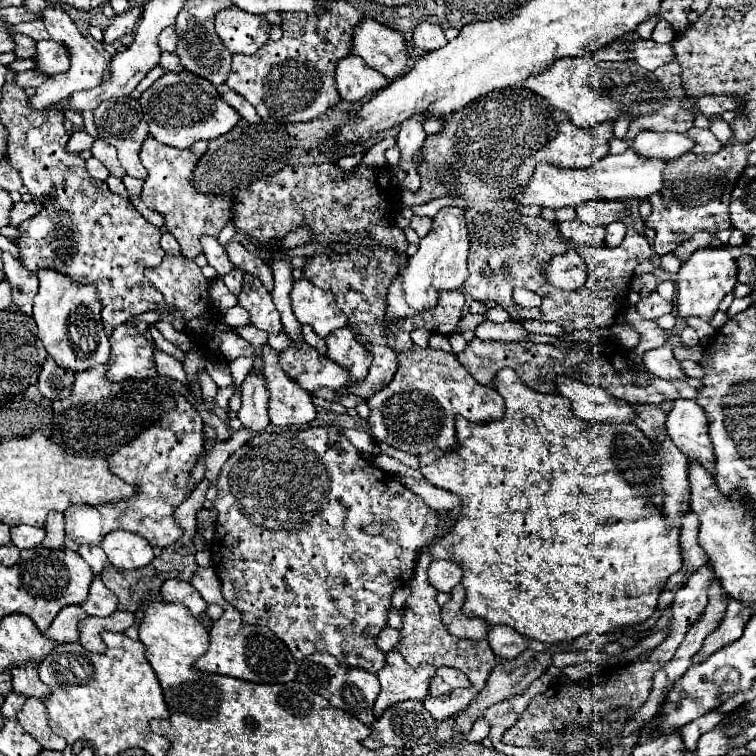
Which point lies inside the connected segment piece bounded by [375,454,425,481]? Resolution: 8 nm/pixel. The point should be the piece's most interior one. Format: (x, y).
(383, 461)

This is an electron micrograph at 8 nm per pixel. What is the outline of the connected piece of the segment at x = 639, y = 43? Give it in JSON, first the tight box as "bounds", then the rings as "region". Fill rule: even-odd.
{"bounds":[628,38,674,70],"region":[[[636,38],[630,42],[628,54],[632,60],[636,60],[642,68],[648,68],[648,70],[656,70],[658,66],[674,58],[672,44],[658,44],[654,40],[642,40],[642,38]]]}

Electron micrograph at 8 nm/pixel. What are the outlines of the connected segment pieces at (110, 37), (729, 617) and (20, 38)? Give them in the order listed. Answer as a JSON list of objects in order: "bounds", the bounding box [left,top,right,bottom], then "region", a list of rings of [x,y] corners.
[{"bounds":[102,8,142,44],"region":[[[132,8],[132,10],[128,10],[128,12],[116,16],[116,18],[112,20],[112,24],[104,30],[104,40],[102,40],[102,42],[104,42],[104,44],[114,44],[114,42],[120,42],[120,38],[122,38],[124,34],[134,32],[140,14],[142,14],[142,10]]]},{"bounds":[692,598,750,662],"region":[[[730,598],[726,614],[724,614],[720,626],[704,640],[704,646],[700,648],[700,652],[692,660],[694,662],[702,662],[710,654],[714,654],[716,650],[736,642],[742,636],[742,630],[744,630],[748,620],[750,620],[750,608],[744,606],[744,602],[738,602],[738,600]]]},{"bounds":[14,34,36,58],"region":[[[14,34],[14,42],[16,42],[16,48],[14,48],[14,54],[16,58],[34,58],[36,54],[36,42],[24,34]]]}]

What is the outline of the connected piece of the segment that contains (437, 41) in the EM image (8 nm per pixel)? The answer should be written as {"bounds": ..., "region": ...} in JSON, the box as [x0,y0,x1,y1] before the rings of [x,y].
{"bounds":[414,22,446,52],"region":[[[420,22],[414,30],[414,44],[422,48],[424,52],[432,52],[436,48],[442,48],[446,44],[444,30],[440,26],[434,26],[430,22]]]}

